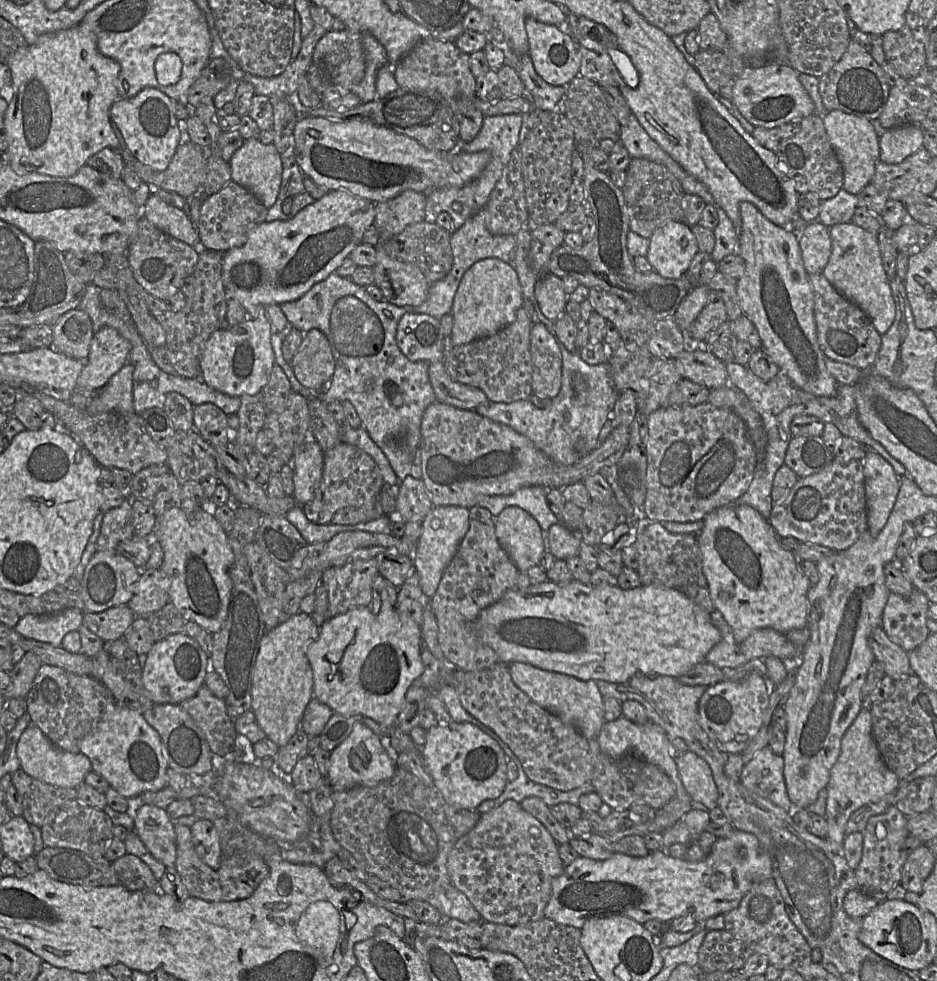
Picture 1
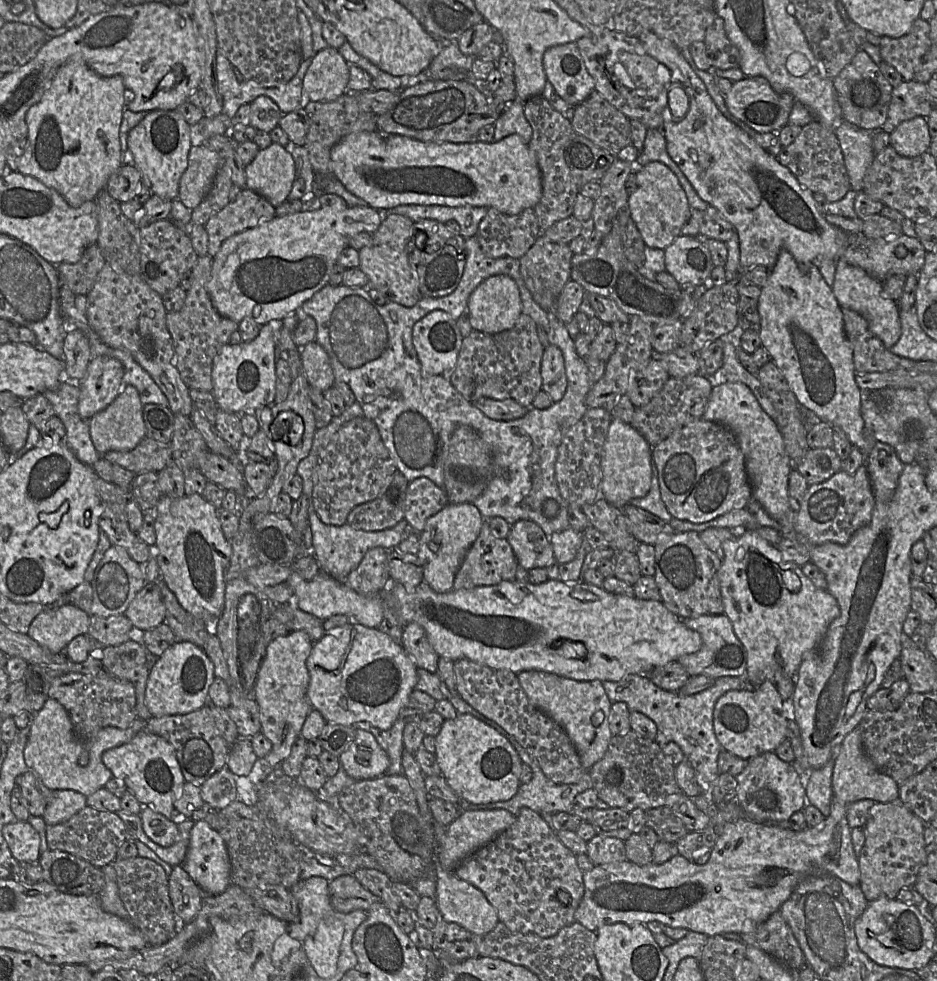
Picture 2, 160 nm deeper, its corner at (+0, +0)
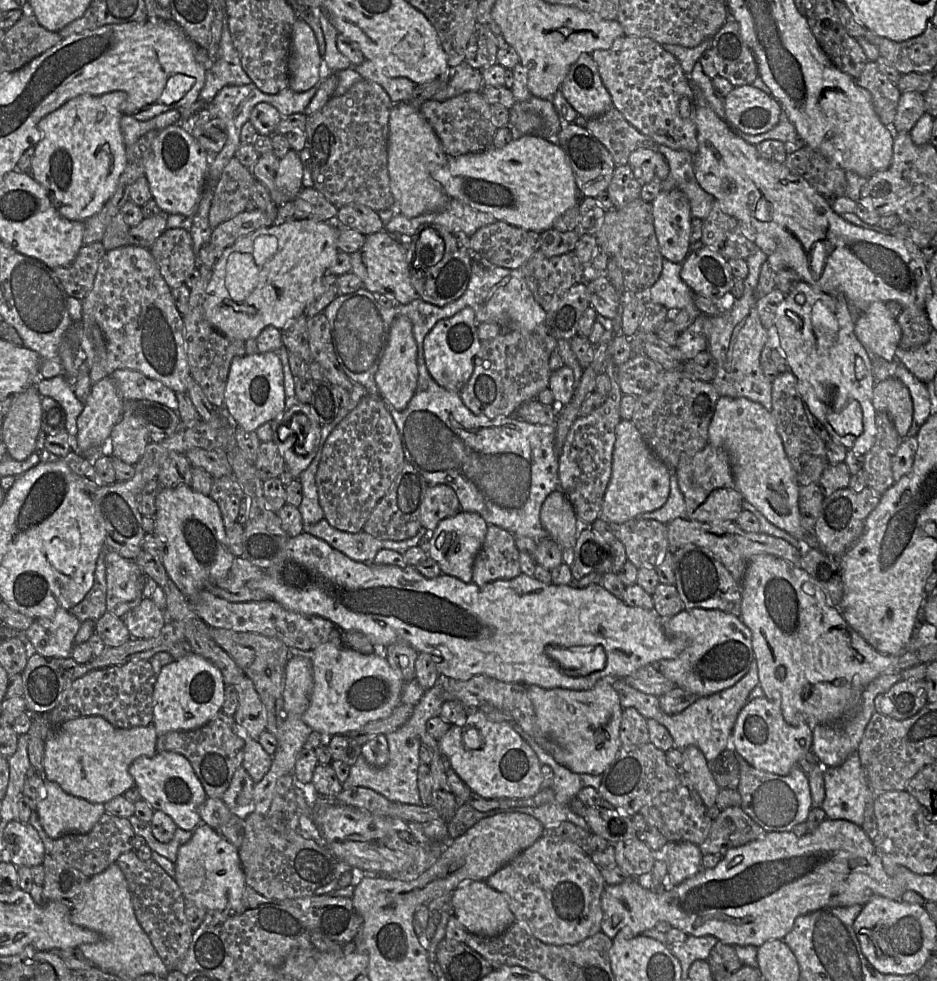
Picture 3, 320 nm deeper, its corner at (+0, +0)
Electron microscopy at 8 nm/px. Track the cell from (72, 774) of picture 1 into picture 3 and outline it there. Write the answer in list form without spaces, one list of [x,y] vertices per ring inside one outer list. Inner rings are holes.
[[[100,716],[79,717],[69,720],[52,730],[46,739],[42,775],[45,780],[59,784],[68,794],[92,803],[105,803],[135,787],[135,781],[129,773],[129,767],[136,758],[140,756],[153,757],[157,753],[157,738],[158,734],[153,724],[125,729],[114,727]]]

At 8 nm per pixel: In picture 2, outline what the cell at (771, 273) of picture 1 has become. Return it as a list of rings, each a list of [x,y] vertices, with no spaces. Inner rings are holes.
[[[782,250],[770,269],[766,283],[761,287],[758,311],[761,346],[769,352],[801,407],[813,411],[823,422],[830,424],[833,430],[842,430],[852,445],[864,451],[865,427],[861,415],[864,392],[855,381],[853,349],[845,334],[842,307],[819,268],[813,265],[808,270],[803,270],[790,252]]]

